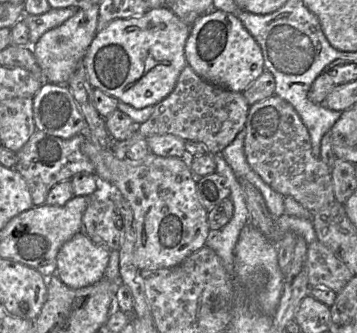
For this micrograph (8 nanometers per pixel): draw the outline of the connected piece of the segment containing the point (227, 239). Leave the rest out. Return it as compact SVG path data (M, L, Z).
M213 155L216 163L216 173L224 176L230 188L230 199L234 206L234 214L230 222L220 230L211 230L206 240L207 247L213 249L220 257L227 273L234 282L234 251L240 233L249 222L249 212L244 195L231 167L221 155Z

